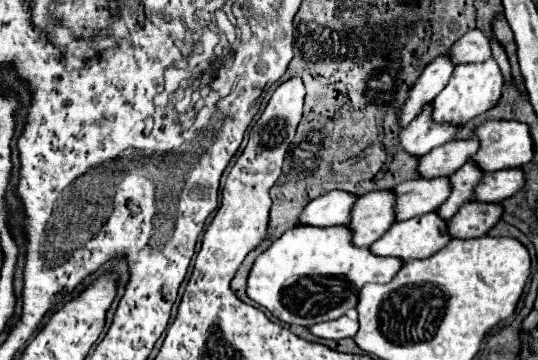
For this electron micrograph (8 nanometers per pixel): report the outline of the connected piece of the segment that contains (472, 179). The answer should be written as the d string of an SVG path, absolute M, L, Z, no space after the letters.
M466 162L460 170L456 170L450 176L450 180L452 180L452 196L450 196L450 200L444 202L444 206L438 208L440 216L450 220L450 216L454 216L462 204L470 202L474 198L472 194L476 190L476 186L480 184L482 178L484 178L484 170L480 166L476 166L474 162Z

